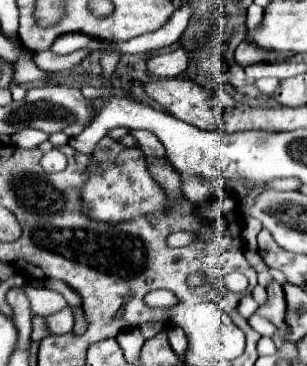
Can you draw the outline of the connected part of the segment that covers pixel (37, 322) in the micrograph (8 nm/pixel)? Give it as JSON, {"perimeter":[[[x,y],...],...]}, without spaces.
{"perimeter":[[[34,316],[32,318],[32,340],[34,342],[40,342],[42,338],[46,338],[50,332],[48,332],[48,328],[46,328],[46,322],[44,322],[44,318],[42,316]]]}

